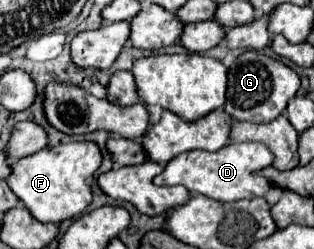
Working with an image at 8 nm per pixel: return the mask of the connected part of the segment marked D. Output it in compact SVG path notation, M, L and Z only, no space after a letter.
M242 142L242 144L228 144L216 152L204 152L204 150L192 150L176 156L170 160L164 170L156 176L158 186L184 186L190 194L204 194L208 198L216 198L220 202L234 202L242 198L256 198L264 196L270 190L270 182L264 176L258 176L254 172L260 172L262 168L270 166L274 162L272 152L264 144L256 142Z

